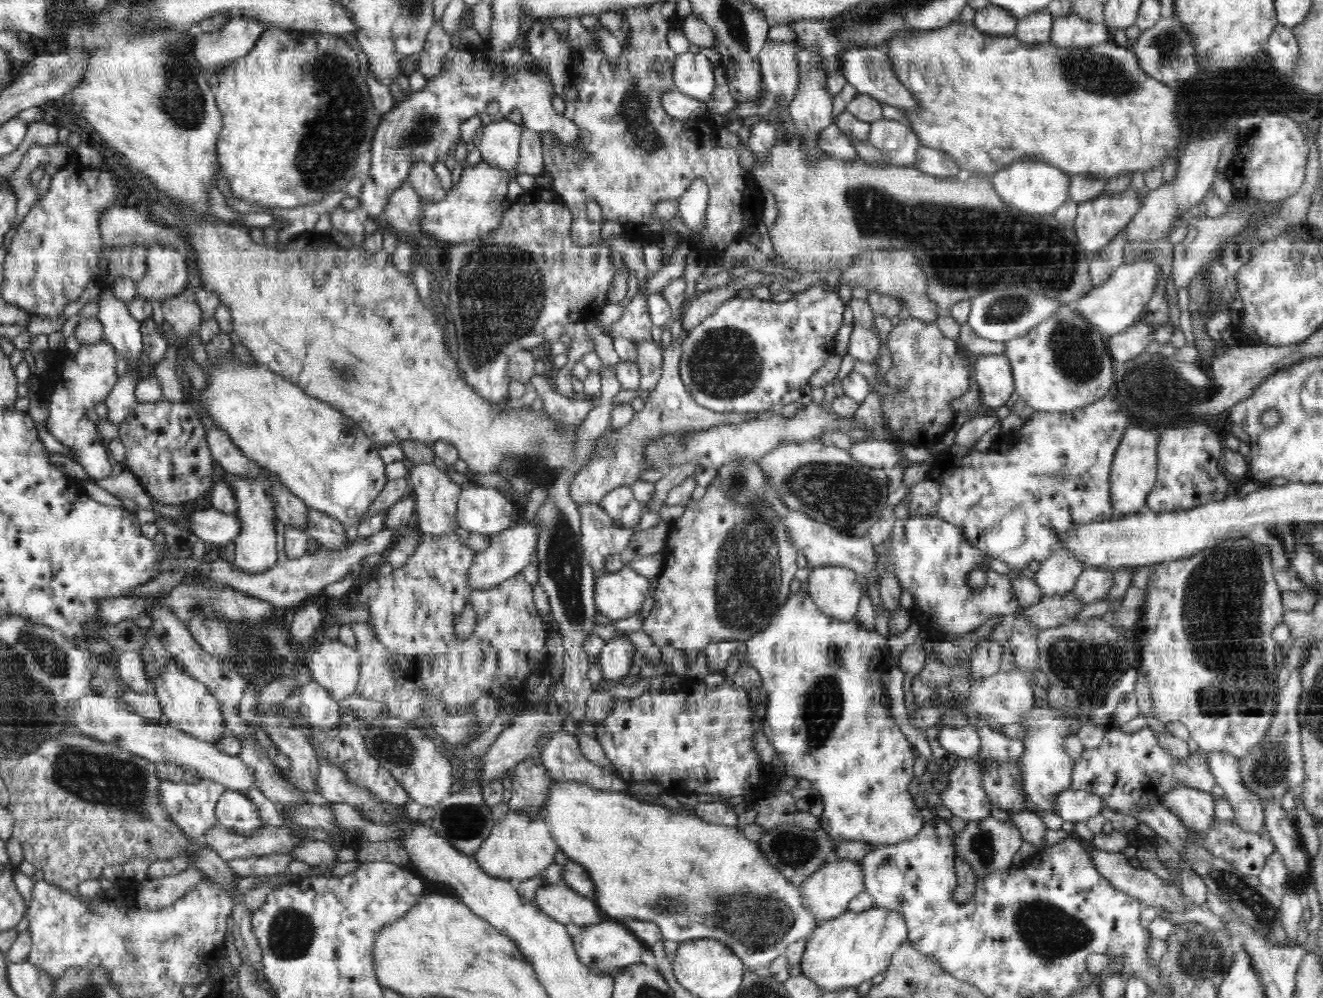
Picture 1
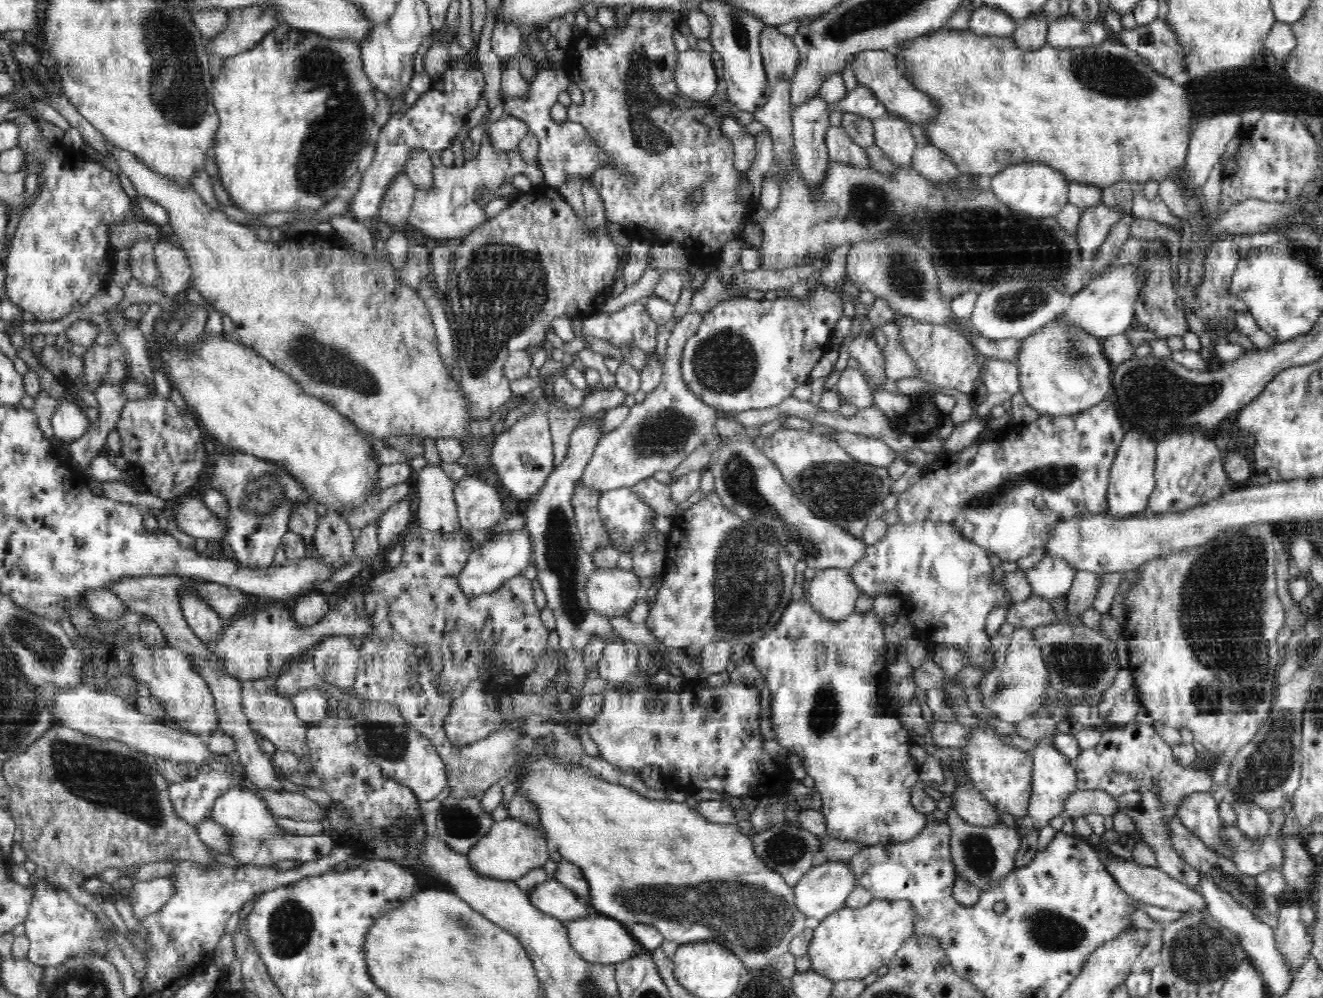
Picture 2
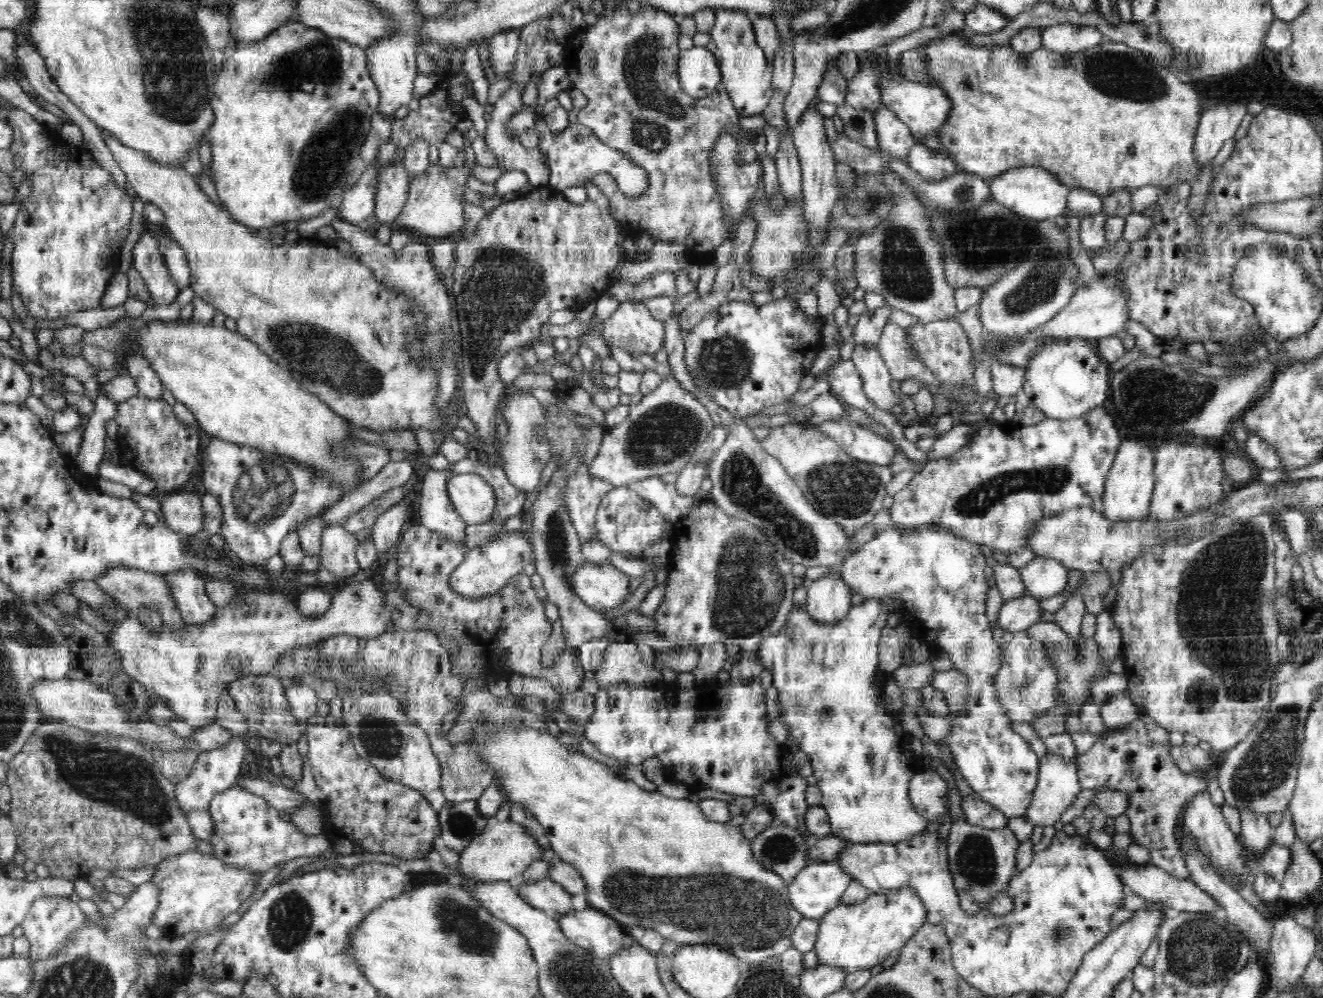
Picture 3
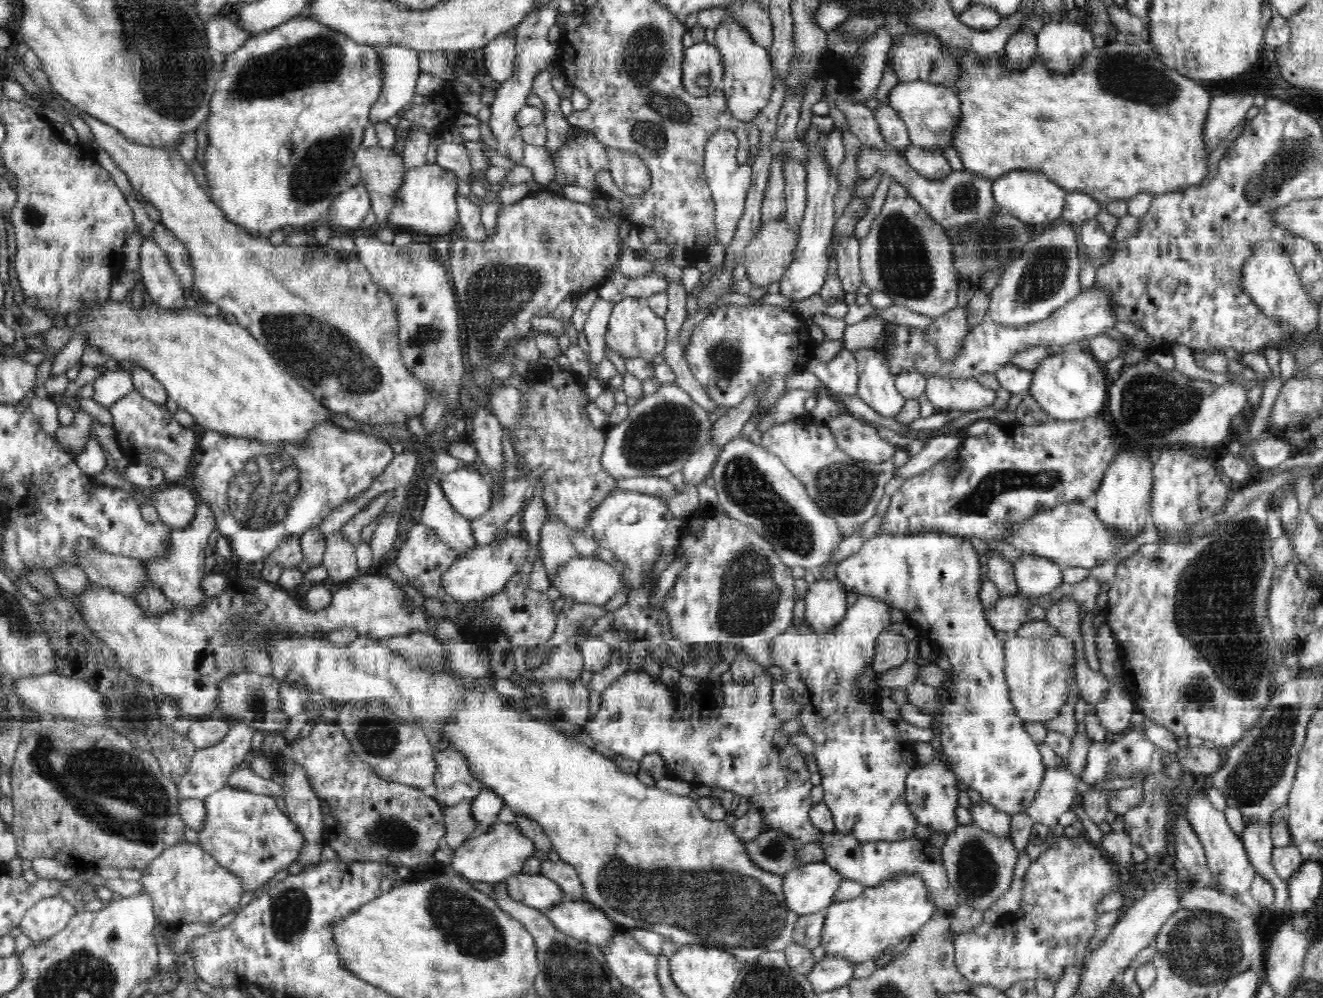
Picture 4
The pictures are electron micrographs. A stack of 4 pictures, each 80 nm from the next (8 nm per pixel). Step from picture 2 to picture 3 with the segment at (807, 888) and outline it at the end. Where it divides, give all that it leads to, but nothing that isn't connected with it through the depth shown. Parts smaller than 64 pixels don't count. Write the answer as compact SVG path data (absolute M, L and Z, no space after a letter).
M812 861L794 881L788 885L791 905L805 918L822 918L826 912L842 904L842 896L853 879L842 869L838 861Z

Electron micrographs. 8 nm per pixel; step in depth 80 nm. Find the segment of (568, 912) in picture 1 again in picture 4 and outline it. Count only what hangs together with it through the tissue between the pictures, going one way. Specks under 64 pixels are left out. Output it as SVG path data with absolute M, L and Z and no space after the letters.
M520 872L503 883L512 899L538 910L552 908L568 899L554 880L540 874L526 875Z

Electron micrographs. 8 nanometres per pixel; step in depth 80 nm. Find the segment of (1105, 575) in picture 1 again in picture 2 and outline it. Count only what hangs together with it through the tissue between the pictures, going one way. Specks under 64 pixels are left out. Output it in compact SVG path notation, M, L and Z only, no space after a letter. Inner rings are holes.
M1077 570L1073 583L1066 595L1066 611L1071 618L1067 623L1070 626L1079 625L1079 620L1073 620L1085 610L1092 608L1092 602L1100 588L1099 575L1087 570ZM1073 616L1073 617L1072 617Z

